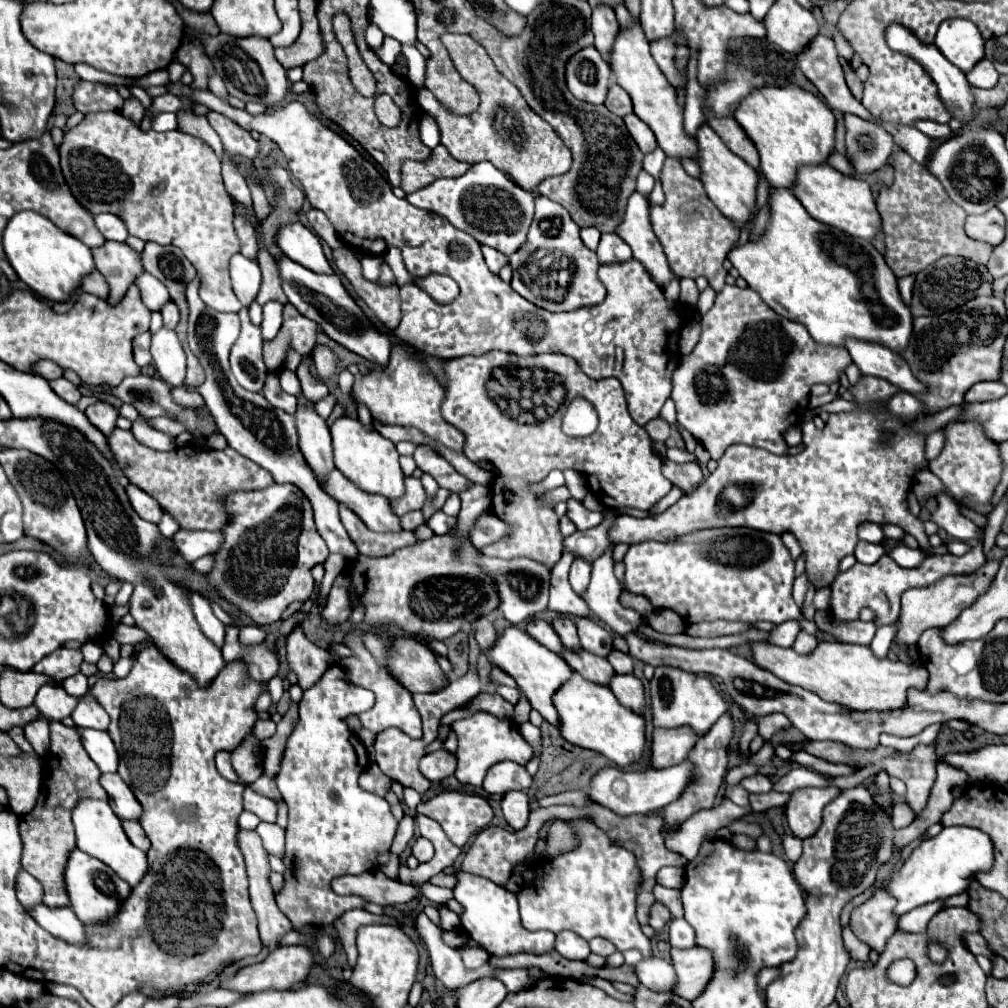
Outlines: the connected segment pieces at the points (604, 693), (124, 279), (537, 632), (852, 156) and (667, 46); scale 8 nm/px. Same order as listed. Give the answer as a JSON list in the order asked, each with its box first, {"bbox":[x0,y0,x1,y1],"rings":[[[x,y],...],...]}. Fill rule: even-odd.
[{"bbox":[552,674,644,766],"rings":[[[572,674],[564,686],[552,696],[552,702],[558,710],[560,718],[560,734],[570,744],[580,748],[596,750],[612,760],[616,766],[628,766],[642,756],[644,750],[644,718],[634,710],[622,706],[608,686],[600,686],[596,682],[588,682],[580,674]]]},{"bbox":[92,242,142,302],"rings":[[[104,242],[104,246],[92,248],[92,258],[96,262],[96,270],[102,272],[110,286],[108,302],[120,302],[128,286],[142,272],[140,254],[124,242]]]},{"bbox":[526,618,562,654],"rings":[[[532,618],[532,620],[528,622],[528,626],[526,626],[526,632],[528,632],[534,640],[538,640],[542,646],[546,646],[548,650],[552,650],[552,652],[556,652],[556,654],[562,652],[562,642],[560,642],[558,634],[554,632],[554,628],[552,628],[548,622],[544,622],[544,620],[540,620],[540,618]]]},{"bbox":[844,114,894,176],"rings":[[[846,114],[844,120],[846,120],[846,158],[848,158],[850,166],[854,168],[854,176],[878,172],[888,162],[888,158],[894,150],[892,136],[886,130],[882,130],[880,126],[876,126],[874,122],[856,118],[854,114]]]},{"bbox":[652,34,686,86],"rings":[[[674,34],[670,38],[652,42],[652,56],[658,64],[658,68],[664,72],[664,76],[668,78],[668,82],[672,86],[680,86],[686,84],[686,76],[680,78],[676,66],[674,66],[674,52],[676,52],[676,42],[674,42]]]}]

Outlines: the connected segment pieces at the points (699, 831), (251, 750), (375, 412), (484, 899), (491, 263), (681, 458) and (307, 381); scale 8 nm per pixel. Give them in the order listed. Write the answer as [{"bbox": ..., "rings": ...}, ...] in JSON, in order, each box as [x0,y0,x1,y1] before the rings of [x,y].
[{"bbox":[666,798,748,860],"rings":[[[728,798],[722,800],[720,806],[712,808],[712,810],[700,810],[698,814],[690,816],[680,828],[678,832],[674,832],[672,836],[666,838],[666,848],[670,852],[682,854],[688,860],[696,858],[700,844],[704,842],[704,836],[710,830],[718,830],[728,826],[732,820],[742,818],[744,814],[748,814],[748,810],[732,804]]]},{"bbox":[232,736,263,786],"rings":[[[248,736],[246,742],[232,752],[232,766],[244,786],[252,784],[262,776],[263,756],[260,741],[256,736]]]},{"bbox":[346,344,464,450],"rings":[[[396,344],[392,350],[390,366],[368,370],[368,374],[360,374],[356,364],[346,366],[354,374],[356,386],[354,394],[360,402],[364,402],[370,408],[370,414],[378,418],[380,422],[388,424],[400,424],[400,426],[414,426],[420,432],[428,434],[430,438],[442,442],[444,446],[452,450],[462,450],[464,446],[464,434],[460,430],[454,430],[452,424],[444,422],[440,416],[440,400],[444,398],[444,388],[436,382],[436,378],[410,356],[406,344]]]},{"bbox":[454,874,554,956],"rings":[[[458,874],[458,886],[454,888],[456,900],[464,906],[460,914],[460,924],[468,932],[468,936],[480,944],[490,956],[508,956],[516,952],[530,952],[530,954],[546,954],[554,950],[554,934],[544,932],[528,932],[520,924],[520,913],[516,894],[508,892],[486,878],[478,878],[474,874]]]},{"bbox":[482,246,508,274],"rings":[[[482,246],[482,254],[484,254],[484,260],[486,260],[488,268],[490,268],[494,274],[498,274],[500,268],[508,262],[508,258],[506,258],[504,254],[500,254],[498,250],[492,250],[490,246]]]},{"bbox":[666,448,696,463],"rings":[[[668,448],[666,458],[676,463],[696,461],[696,456],[694,453],[690,454],[686,450],[681,450],[678,448]]]},{"bbox":[296,355,328,404],"rings":[[[305,355],[304,358],[302,358],[302,362],[300,362],[298,370],[296,370],[296,376],[298,376],[298,380],[300,380],[304,398],[306,398],[310,404],[314,404],[314,402],[318,402],[320,398],[324,398],[324,396],[328,394],[328,386],[326,386],[322,380],[316,380],[316,378],[310,374],[310,360],[310,355]]]}]

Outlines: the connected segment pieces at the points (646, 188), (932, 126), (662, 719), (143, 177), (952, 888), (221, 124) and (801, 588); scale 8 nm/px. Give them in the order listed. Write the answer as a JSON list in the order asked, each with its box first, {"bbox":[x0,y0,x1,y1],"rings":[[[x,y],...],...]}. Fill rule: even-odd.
[{"bbox":[638,170,654,196],"rings":[[[642,170],[642,172],[638,174],[638,192],[640,192],[642,196],[648,196],[648,194],[652,192],[652,188],[654,188],[654,178],[652,178],[646,170]]]},{"bbox":[914,120,954,138],"rings":[[[916,120],[914,126],[920,132],[928,134],[930,138],[950,138],[950,136],[954,136],[952,130],[946,124],[938,124],[938,122],[932,122],[932,120]]]},{"bbox":[650,666,728,736],"rings":[[[658,666],[654,678],[650,680],[650,708],[652,722],[656,728],[680,728],[690,726],[694,734],[704,736],[714,722],[728,710],[728,702],[718,696],[708,676],[690,674],[670,666]]]},{"bbox":[60,112,242,312],"rings":[[[94,112],[94,114],[86,114],[84,120],[70,128],[64,136],[64,142],[60,146],[60,166],[62,166],[62,174],[64,174],[64,180],[68,184],[68,188],[72,190],[72,196],[80,202],[80,206],[84,206],[88,212],[92,212],[94,216],[96,214],[102,214],[102,212],[108,212],[108,214],[116,214],[120,220],[124,220],[124,224],[128,226],[128,234],[130,236],[136,236],[144,242],[156,242],[156,244],[172,244],[172,246],[178,246],[184,256],[192,262],[192,266],[196,268],[198,276],[200,276],[200,298],[204,300],[206,306],[218,310],[218,312],[238,312],[242,308],[240,300],[236,298],[236,294],[232,292],[232,284],[230,284],[230,274],[228,274],[228,262],[230,258],[240,252],[240,240],[234,232],[234,226],[232,226],[232,216],[234,216],[234,206],[232,206],[232,200],[224,188],[224,182],[222,182],[222,164],[218,160],[218,156],[214,154],[214,150],[204,144],[202,140],[194,138],[194,136],[188,136],[180,130],[172,130],[172,132],[154,132],[154,130],[148,130],[148,132],[142,132],[134,122],[130,122],[128,118],[124,118],[120,112]]]},{"bbox":[886,826,994,916],"rings":[[[966,826],[944,828],[938,836],[916,846],[908,860],[898,870],[894,870],[890,880],[886,882],[886,890],[898,900],[894,914],[902,916],[922,904],[936,902],[940,898],[946,900],[954,894],[964,892],[976,872],[992,868],[992,860],[994,848],[988,834]]]},{"bbox":[206,112,260,158],"rings":[[[208,112],[206,114],[210,126],[218,132],[218,136],[222,138],[224,142],[224,148],[228,148],[230,152],[240,152],[248,158],[256,158],[260,154],[260,146],[258,142],[252,138],[250,132],[242,130],[238,124],[234,124],[232,120],[228,120],[226,116],[222,114],[216,114],[216,112]]]},{"bbox":[792,574,808,606],"rings":[[[806,574],[804,576],[800,576],[800,578],[796,578],[796,582],[794,582],[794,592],[792,592],[792,596],[794,596],[794,602],[798,604],[798,606],[802,606],[802,602],[804,602],[804,596],[806,596],[806,588],[808,588],[808,578],[806,578]]]}]

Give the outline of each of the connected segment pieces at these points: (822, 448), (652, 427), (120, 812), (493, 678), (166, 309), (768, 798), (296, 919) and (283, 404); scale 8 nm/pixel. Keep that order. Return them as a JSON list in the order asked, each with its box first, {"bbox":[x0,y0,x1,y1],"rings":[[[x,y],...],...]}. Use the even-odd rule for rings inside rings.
[{"bbox":[612,410,932,590],"rings":[[[852,410],[852,414],[848,414],[848,412],[830,414],[830,418],[828,418],[828,422],[826,422],[826,426],[824,426],[822,430],[818,430],[818,428],[814,426],[814,422],[802,424],[802,436],[804,436],[804,438],[802,438],[804,448],[802,448],[802,452],[796,454],[796,456],[788,456],[788,454],[786,454],[786,456],[776,456],[776,454],[770,454],[770,452],[766,452],[766,450],[760,450],[760,448],[754,448],[754,446],[744,446],[744,444],[730,446],[730,448],[724,452],[724,456],[722,456],[722,458],[724,458],[724,460],[722,460],[722,466],[718,466],[694,492],[682,496],[684,508],[674,508],[674,506],[670,506],[666,512],[662,512],[662,514],[658,514],[658,516],[642,518],[642,520],[640,520],[640,518],[634,518],[634,516],[618,516],[616,526],[612,526],[612,542],[614,542],[614,544],[620,544],[620,542],[636,544],[636,542],[642,542],[642,540],[672,542],[672,540],[676,540],[678,536],[684,536],[684,534],[690,534],[690,532],[696,532],[696,530],[704,530],[704,528],[720,528],[720,526],[744,526],[744,528],[752,528],[752,530],[760,530],[760,532],[774,532],[774,534],[778,534],[778,536],[784,534],[784,532],[790,532],[790,534],[796,536],[796,540],[798,540],[798,544],[800,544],[800,548],[802,548],[802,554],[804,554],[804,558],[806,558],[806,574],[808,574],[808,578],[812,578],[812,584],[814,584],[816,590],[828,588],[828,586],[834,582],[836,574],[838,574],[840,560],[842,560],[844,556],[848,556],[848,554],[854,554],[854,548],[856,548],[856,542],[858,542],[858,526],[860,526],[862,522],[896,524],[896,526],[900,526],[904,532],[908,532],[910,536],[914,536],[914,538],[918,540],[920,548],[924,548],[925,550],[932,549],[931,545],[928,544],[928,536],[926,536],[926,532],[924,532],[922,520],[916,518],[916,516],[912,516],[912,514],[910,514],[910,506],[908,506],[908,494],[912,492],[912,484],[914,484],[914,474],[916,474],[916,470],[928,468],[928,460],[924,458],[924,436],[926,436],[926,434],[914,432],[914,430],[908,426],[908,422],[900,422],[900,418],[892,418],[892,414]],[[742,478],[744,478],[744,482],[752,482],[752,484],[754,484],[754,486],[752,486],[754,492],[750,494],[748,504],[746,504],[744,508],[736,510],[736,512],[724,512],[724,514],[722,514],[722,512],[718,510],[718,502],[722,500],[722,490],[724,490],[726,486],[740,486],[740,488],[742,488]]]},{"bbox":[644,418,670,442],"rings":[[[662,418],[650,420],[644,428],[646,428],[646,432],[650,434],[650,438],[652,438],[654,442],[666,442],[668,436],[670,436],[670,426],[668,426]]]},{"bbox":[100,774,142,820],"rings":[[[102,774],[100,784],[108,792],[110,806],[120,820],[138,820],[140,818],[142,806],[118,774]]]},{"bbox":[490,666,516,686],"rings":[[[492,666],[492,672],[490,672],[490,684],[504,684],[504,686],[516,686],[516,682],[506,674],[502,672],[500,668]]]},{"bbox":[160,302,180,330],"rings":[[[174,302],[164,304],[164,306],[162,306],[162,310],[160,310],[160,314],[162,314],[162,318],[164,318],[164,326],[168,326],[168,328],[172,328],[172,330],[174,330],[174,328],[176,328],[176,324],[178,324],[178,318],[180,318],[176,304],[174,304]]]},{"bbox":[750,790,788,812],"rings":[[[771,790],[766,794],[750,794],[750,806],[754,812],[763,812],[774,806],[784,806],[788,802],[788,794],[780,794]]]},{"bbox":[276,664,396,928],"rings":[[[332,664],[322,678],[304,692],[298,704],[300,720],[288,738],[286,752],[282,758],[282,770],[276,776],[278,790],[288,806],[288,828],[286,828],[286,854],[282,862],[286,864],[284,890],[276,896],[276,904],[290,918],[294,928],[320,928],[332,924],[346,910],[362,908],[366,902],[358,896],[338,896],[330,888],[330,880],[344,874],[362,874],[366,870],[376,870],[376,856],[388,852],[396,834],[396,818],[390,812],[390,804],[358,786],[360,774],[368,768],[368,752],[360,738],[348,728],[348,716],[358,716],[374,706],[374,694],[366,688],[356,686],[344,678],[342,666]]]},{"bbox":[262,374,298,415],"rings":[[[268,374],[266,378],[266,384],[264,384],[264,390],[262,390],[264,398],[268,398],[268,402],[272,402],[272,406],[288,412],[288,414],[293,415],[296,411],[296,406],[298,405],[297,397],[286,394],[278,384],[276,380],[272,380],[272,374]]]}]

